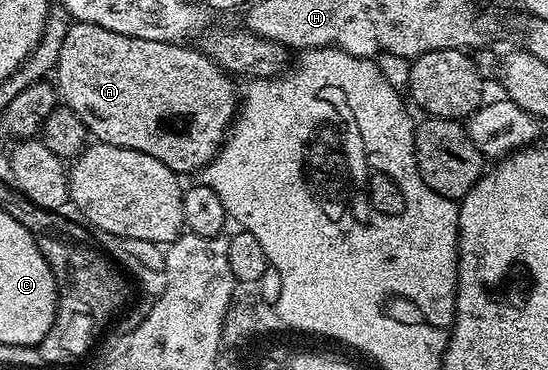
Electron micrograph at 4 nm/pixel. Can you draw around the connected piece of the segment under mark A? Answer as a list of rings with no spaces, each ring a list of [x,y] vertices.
[[[74,21],[69,27],[67,36],[63,36],[63,49],[59,52],[59,60],[55,71],[55,85],[60,101],[78,114],[79,120],[86,126],[88,133],[96,141],[106,142],[119,148],[127,148],[135,152],[143,152],[147,156],[155,156],[167,168],[171,168],[179,176],[186,176],[192,172],[199,172],[221,151],[227,131],[233,125],[233,119],[239,109],[239,86],[234,79],[207,57],[200,48],[193,50],[189,44],[175,42],[160,42],[159,40],[139,40],[131,36],[123,36],[119,32],[111,32],[111,28],[99,28],[99,24]]]

